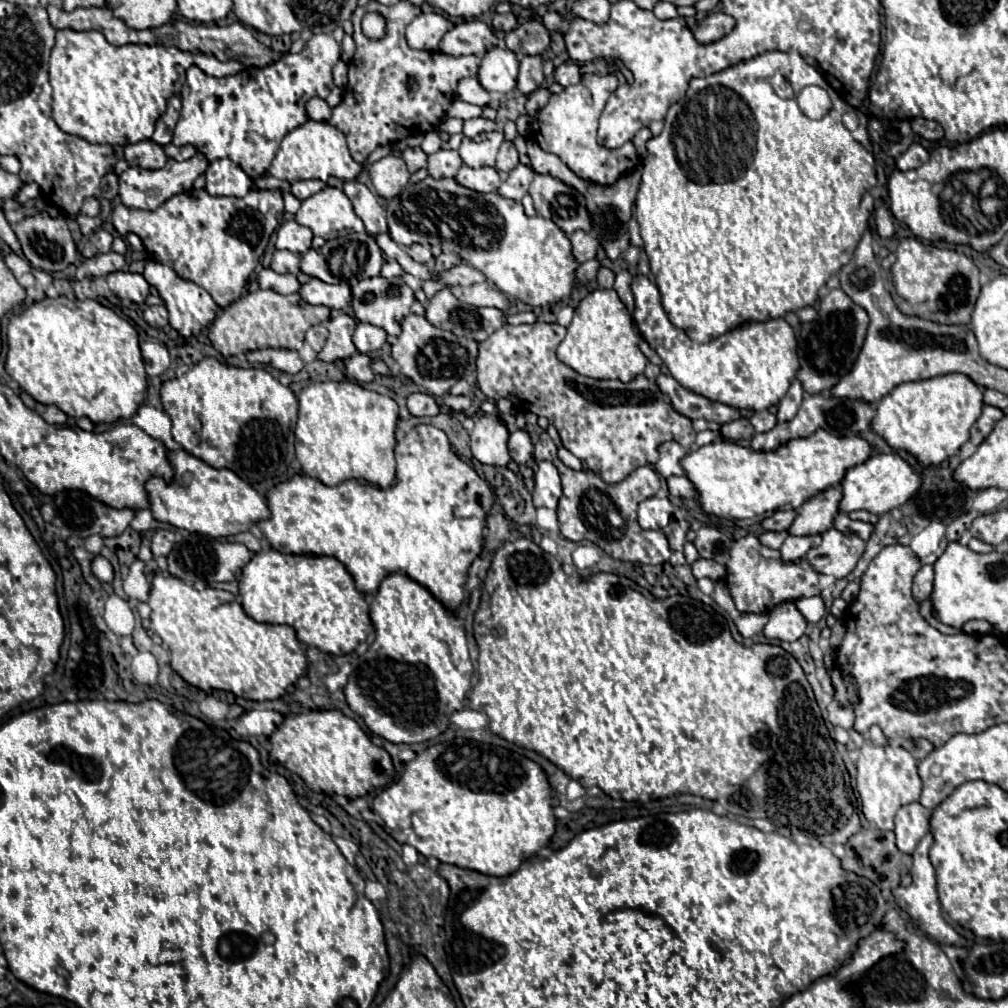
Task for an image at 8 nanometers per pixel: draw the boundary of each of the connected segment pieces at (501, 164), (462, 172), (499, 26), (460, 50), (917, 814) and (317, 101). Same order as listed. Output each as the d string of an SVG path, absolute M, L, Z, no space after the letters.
M503 142L497 154L497 168L503 172L511 172L517 164L519 164L519 158L517 158L517 150L513 142Z
M461 166L455 180L469 188L469 190L475 190L475 192L495 192L499 186L501 186L501 180L499 180L499 174L485 166L485 168L469 168L469 166Z
M495 14L493 16L493 28L497 30L497 32L511 32L511 30L515 30L517 28L517 18L515 18L515 14Z
M471 20L471 22L461 22L455 24L439 44L439 52L449 54L449 56L483 56L487 50L497 46L497 36L489 26L481 20Z
M919 802L905 804L899 808L895 816L895 836L897 836L897 848L901 852L913 854L919 840L931 830L929 816L931 812Z
M311 98L309 102L307 102L307 114L309 114L309 118L311 120L329 120L329 116L331 116L331 108L327 106L327 102L325 100L321 100L321 98Z

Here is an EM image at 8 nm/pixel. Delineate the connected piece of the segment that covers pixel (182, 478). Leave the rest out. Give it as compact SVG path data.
M185 450L169 452L169 460L175 468L173 484L165 484L161 478L151 478L147 482L151 512L155 520L167 522L175 528L185 528L189 532L225 538L229 534L233 536L247 532L251 526L271 516L267 498L259 494L251 484L241 480L235 472L215 470Z

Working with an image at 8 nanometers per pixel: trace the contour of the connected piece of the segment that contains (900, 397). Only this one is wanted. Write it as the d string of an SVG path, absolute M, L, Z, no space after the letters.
M945 374L945 376L919 380L919 382L905 382L897 386L877 404L871 428L873 432L883 436L891 448L907 450L923 466L929 466L929 464L939 464L945 458L955 456L959 452L959 448L969 440L969 430L981 416L981 410L983 410L983 390L965 374Z

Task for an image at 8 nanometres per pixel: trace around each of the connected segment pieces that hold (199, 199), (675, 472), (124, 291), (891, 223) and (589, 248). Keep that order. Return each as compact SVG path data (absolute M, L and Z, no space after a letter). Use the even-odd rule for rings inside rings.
M189 190L171 196L151 212L115 204L113 226L123 238L131 232L137 234L149 258L169 264L181 278L205 288L215 304L225 308L241 296L271 234L281 222L281 214L281 190L249 190L243 198L209 196L207 190Z
M665 442L659 448L659 460L655 464L655 470L663 476L685 476L685 470L681 468L681 456L685 456L685 452L689 452L687 448L683 448L677 442Z
M111 272L107 276L109 288L123 300L133 300L137 304L143 304L147 294L149 294L149 284L141 274L131 274L131 272Z
M885 202L875 212L875 230L881 238L891 238L895 234L895 219Z
M577 230L569 236L571 244L573 244L573 256L579 260L579 262L587 262L591 258L595 258L597 250L599 250L599 242L595 236L583 232L583 230Z

